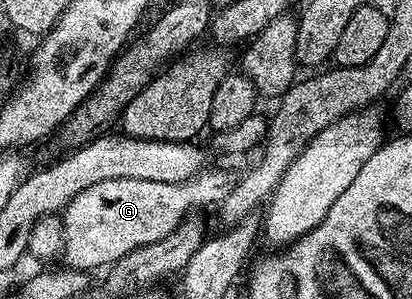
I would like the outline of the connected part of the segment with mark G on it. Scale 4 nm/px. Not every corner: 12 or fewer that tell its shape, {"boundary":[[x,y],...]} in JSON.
{"boundary":[[238,176],[110,178],[62,213],[62,260],[107,269],[218,206]]}

